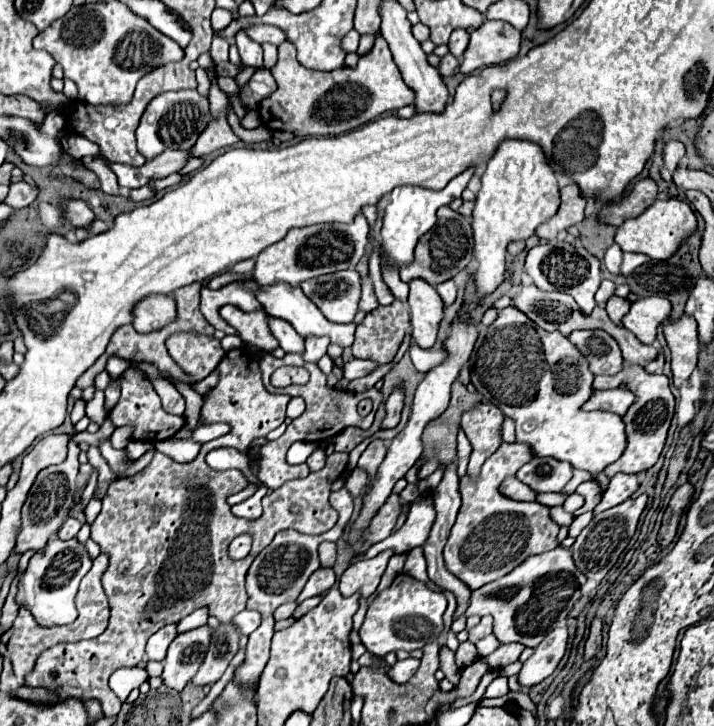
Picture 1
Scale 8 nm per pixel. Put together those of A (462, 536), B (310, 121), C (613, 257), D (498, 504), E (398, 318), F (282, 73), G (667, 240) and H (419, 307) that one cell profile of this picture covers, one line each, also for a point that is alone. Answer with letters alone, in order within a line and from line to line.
A D
B F
C
E
G
H

